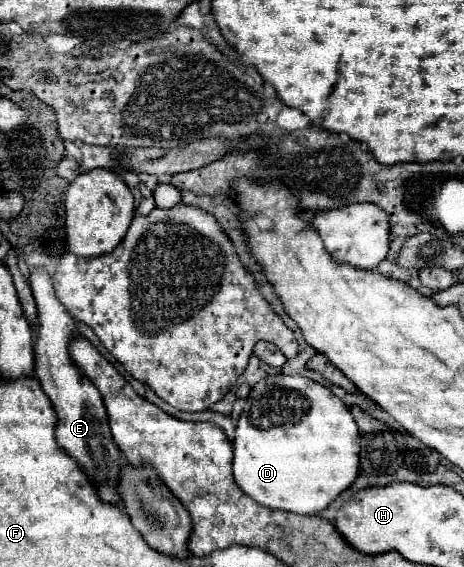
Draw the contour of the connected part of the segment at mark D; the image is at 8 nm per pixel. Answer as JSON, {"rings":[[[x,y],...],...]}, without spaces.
{"rings":[[[272,375],[252,387],[234,437],[234,479],[246,495],[270,509],[320,515],[358,477],[360,439],[350,409],[328,387],[308,377]]]}

